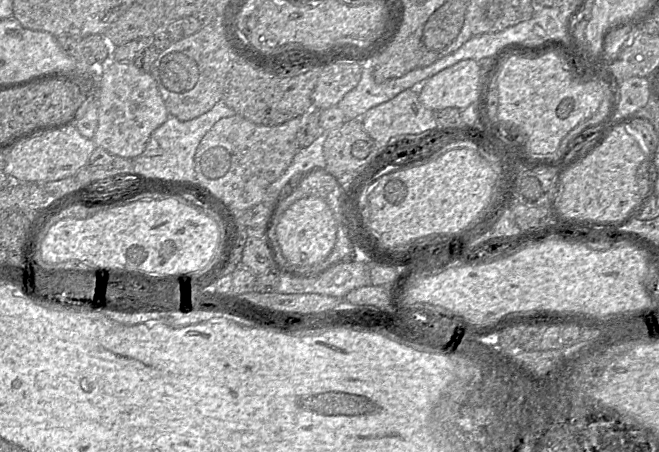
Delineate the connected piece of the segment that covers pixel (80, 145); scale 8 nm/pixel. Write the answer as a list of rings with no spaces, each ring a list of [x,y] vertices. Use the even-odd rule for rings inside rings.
[[[74,125],[48,131],[18,142],[6,153],[5,173],[11,181],[45,184],[74,176],[89,160],[96,146],[83,137]]]

